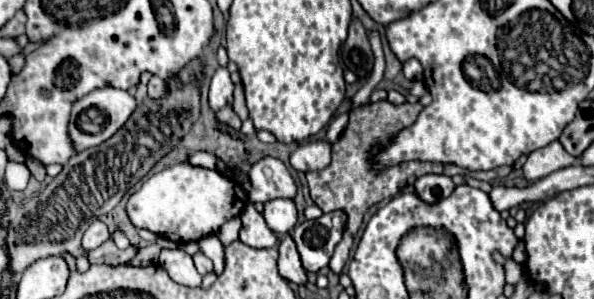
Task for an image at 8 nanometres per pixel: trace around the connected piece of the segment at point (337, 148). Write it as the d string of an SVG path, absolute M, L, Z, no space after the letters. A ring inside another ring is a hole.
M387 100L373 102L373 104L351 110L347 128L343 130L339 142L335 142L333 148L331 148L333 150L331 164L325 170L305 174L307 184L309 184L309 196L323 212L345 210L347 216L349 216L345 232L343 232L343 240L337 244L335 254L331 256L331 262L329 262L329 268L335 274L341 274L341 270L343 270L343 266L349 258L353 240L355 240L355 236L359 232L359 226L363 222L363 216L373 204L379 204L381 200L391 200L393 196L401 194L407 186L411 186L411 182L415 182L415 178L419 178L423 174L429 174L429 172L441 174L445 170L445 166L431 164L431 162L403 162L403 164L399 164L395 168L389 168L385 172L375 172L373 166L371 166L371 156L375 154L373 144L389 138L391 134L399 132L401 128L411 126L417 120L421 110L423 110L423 106L419 102L417 104L405 102L401 106L395 106Z

